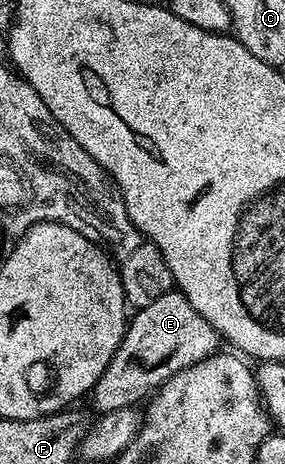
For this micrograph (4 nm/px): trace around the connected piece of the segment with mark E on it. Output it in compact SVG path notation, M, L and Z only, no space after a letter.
M169 288L165 294L160 294L157 298L156 295L149 297L146 306L137 309L131 315L119 348L114 352L110 364L106 364L106 372L102 372L100 379L91 388L90 399L92 398L92 406L96 409L95 413L102 415L114 412L118 408L143 403L145 399L155 394L166 380L170 380L170 376L217 353L219 346L216 345L221 345L221 342L222 339L216 329L206 324L206 320L202 320L198 312L194 312L194 304L190 304L190 300L186 300L186 296L179 290Z

